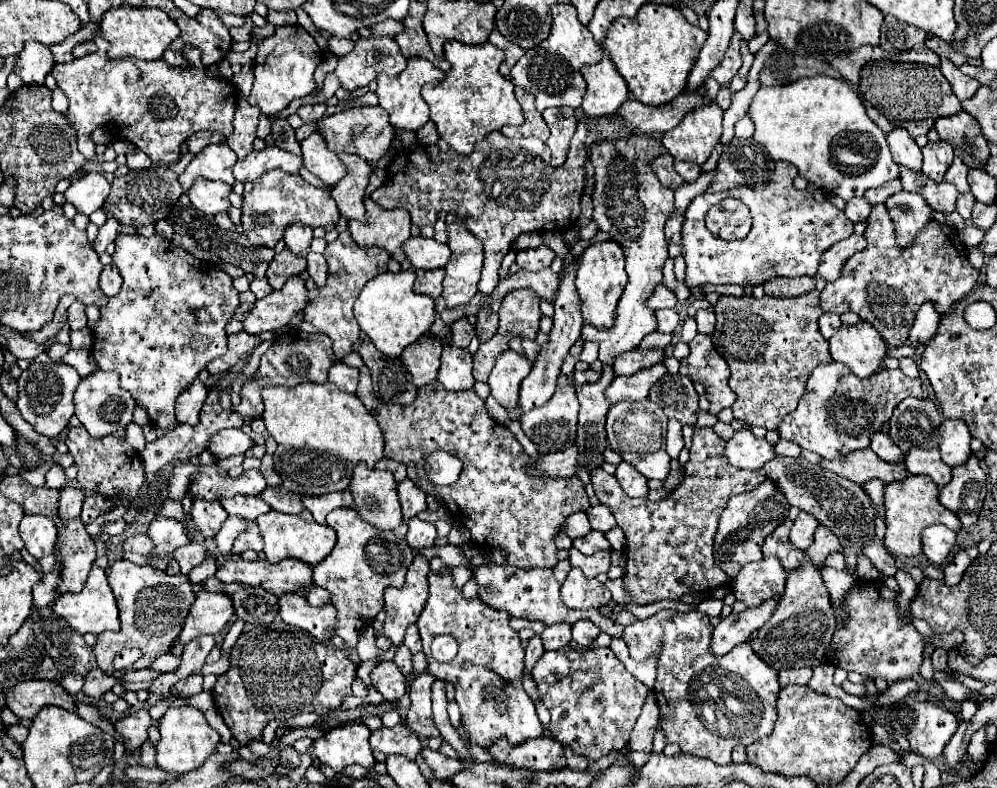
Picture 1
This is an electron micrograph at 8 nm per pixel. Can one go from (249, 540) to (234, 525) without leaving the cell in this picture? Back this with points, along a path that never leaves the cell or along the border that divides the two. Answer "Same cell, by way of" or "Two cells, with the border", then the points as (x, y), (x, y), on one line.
Two cells, with the border (231, 553), (232, 545), (234, 544), (236, 537), (238, 535), (241, 535), (241, 532), (246, 532), (248, 530), (248, 526), (246, 525), (247, 522)

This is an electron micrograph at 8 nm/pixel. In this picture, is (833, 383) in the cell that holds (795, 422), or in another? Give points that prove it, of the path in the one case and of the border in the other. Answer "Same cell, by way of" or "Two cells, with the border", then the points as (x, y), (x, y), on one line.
Same cell, by way of (807, 420)

